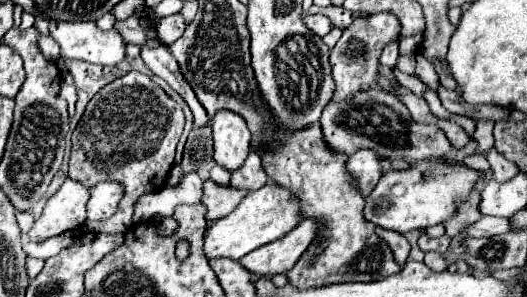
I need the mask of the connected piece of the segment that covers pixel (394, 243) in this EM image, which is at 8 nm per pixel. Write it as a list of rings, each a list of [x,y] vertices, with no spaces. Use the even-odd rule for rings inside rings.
[[[377,228],[377,234],[389,244],[393,256],[395,256],[395,262],[399,266],[403,266],[407,262],[407,256],[409,256],[409,242],[405,236],[401,236],[399,232],[391,232],[391,230],[383,230],[383,228]]]

